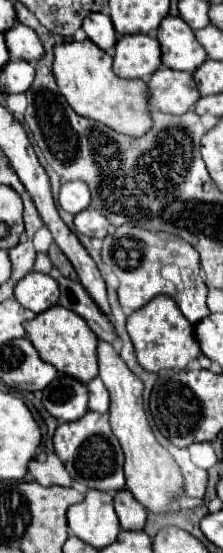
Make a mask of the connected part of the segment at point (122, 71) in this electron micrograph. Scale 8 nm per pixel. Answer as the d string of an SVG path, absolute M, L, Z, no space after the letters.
M133 34L117 40L113 72L119 78L147 80L161 66L159 40L155 36Z

